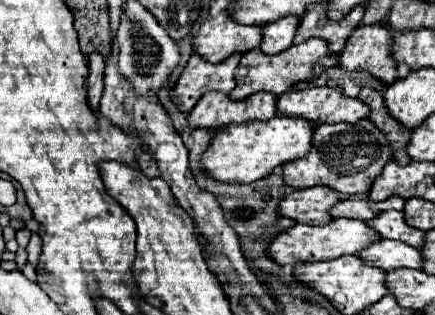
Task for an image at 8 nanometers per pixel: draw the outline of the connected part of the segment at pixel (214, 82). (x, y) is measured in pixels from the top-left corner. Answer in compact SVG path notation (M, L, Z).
M194 53L186 63L184 71L180 73L174 89L170 91L170 97L176 103L176 107L182 113L188 113L198 103L198 99L208 91L230 93L236 85L234 71L238 67L240 57L242 55L236 53L226 61L212 65Z

